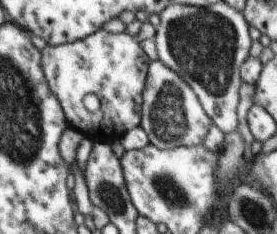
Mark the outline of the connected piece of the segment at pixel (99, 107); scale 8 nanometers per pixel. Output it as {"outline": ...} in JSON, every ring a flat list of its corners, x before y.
{"outline":[[149,23,143,24,137,36,129,34,111,34,103,29,83,38,59,45,47,45,42,53,42,68,53,95,59,100,67,123,73,129,81,132,84,138,95,143,110,144,113,140,121,140,123,134,140,126,141,102,149,68,150,59,141,48,141,42,155,37,156,29]]}

